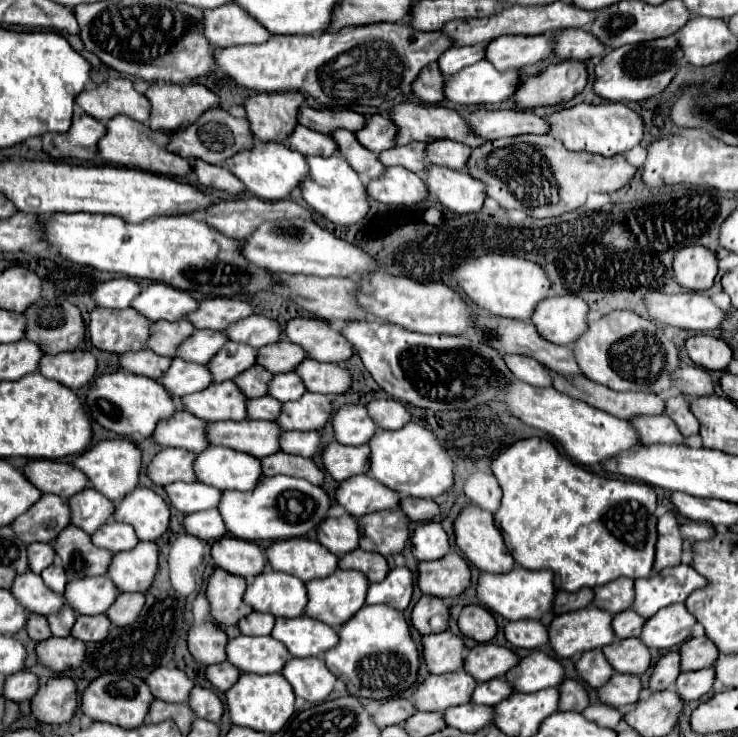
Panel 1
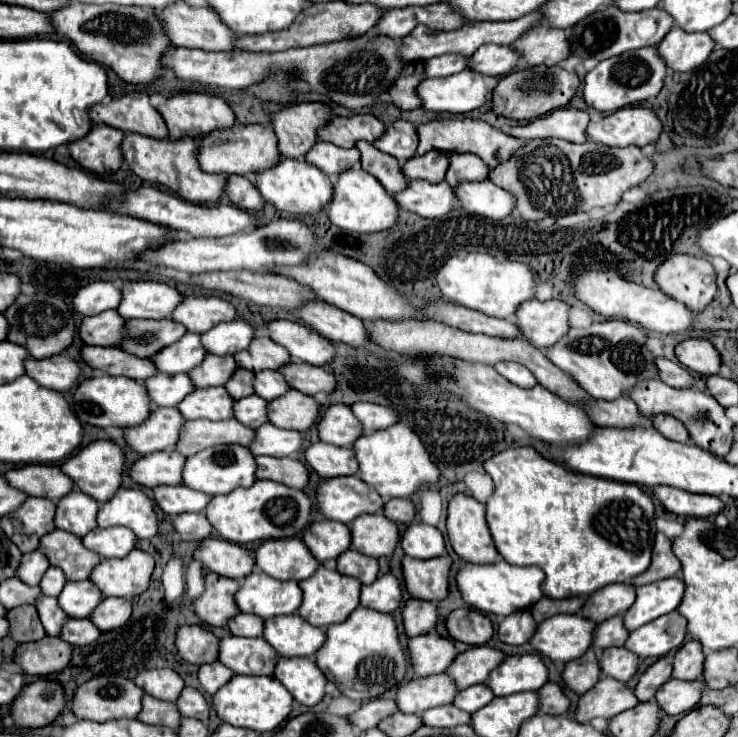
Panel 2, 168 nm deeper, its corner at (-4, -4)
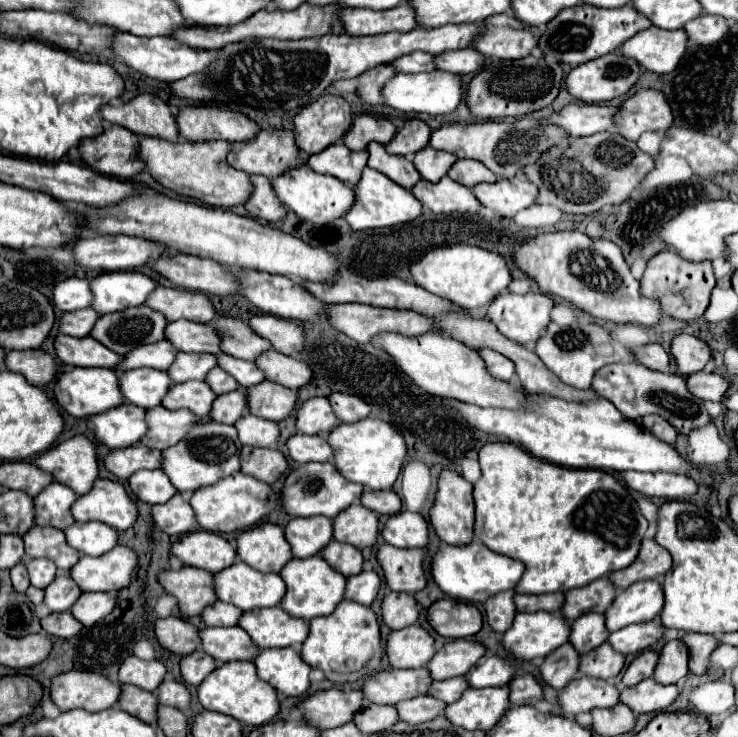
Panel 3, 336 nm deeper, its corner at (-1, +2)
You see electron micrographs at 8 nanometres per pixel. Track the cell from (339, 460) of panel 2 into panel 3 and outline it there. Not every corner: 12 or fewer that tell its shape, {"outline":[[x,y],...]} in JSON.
{"outline":[[294,434],[288,456],[294,462],[328,462],[324,436]]}

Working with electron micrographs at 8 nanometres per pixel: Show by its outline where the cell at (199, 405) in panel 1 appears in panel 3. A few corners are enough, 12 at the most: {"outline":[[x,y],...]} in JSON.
{"outline":[[174,384],[162,398],[168,410],[206,418],[216,394],[208,384]]}

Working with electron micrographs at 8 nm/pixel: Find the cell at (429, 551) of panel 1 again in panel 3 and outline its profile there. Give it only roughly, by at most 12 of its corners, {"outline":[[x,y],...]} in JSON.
{"outline":[[398,512],[382,538],[396,548],[428,544],[428,524],[416,512]]}

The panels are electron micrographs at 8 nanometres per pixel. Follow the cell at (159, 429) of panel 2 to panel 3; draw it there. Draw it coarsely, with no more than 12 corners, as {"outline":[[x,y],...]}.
{"outline":[[124,402],[88,416],[98,442],[116,450],[148,430],[144,408]]}

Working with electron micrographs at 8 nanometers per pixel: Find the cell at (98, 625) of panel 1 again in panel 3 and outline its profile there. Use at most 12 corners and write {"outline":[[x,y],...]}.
{"outline":[[70,612],[48,614],[42,628],[52,636],[70,638],[82,626]]}

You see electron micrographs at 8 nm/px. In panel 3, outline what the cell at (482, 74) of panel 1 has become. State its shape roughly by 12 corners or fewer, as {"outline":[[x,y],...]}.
{"outline":[[396,74],[382,86],[400,112],[448,114],[464,94],[460,76]]}

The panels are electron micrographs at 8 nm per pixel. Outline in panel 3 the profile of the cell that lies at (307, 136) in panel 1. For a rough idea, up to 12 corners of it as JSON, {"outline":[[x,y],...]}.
{"outline":[[342,142],[312,154],[308,166],[356,186],[368,152]]}

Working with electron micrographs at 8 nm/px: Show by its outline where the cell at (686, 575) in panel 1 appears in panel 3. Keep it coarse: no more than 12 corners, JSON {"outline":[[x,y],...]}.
{"outline":[[658,580],[620,590],[604,612],[608,632],[654,620],[664,606]]}

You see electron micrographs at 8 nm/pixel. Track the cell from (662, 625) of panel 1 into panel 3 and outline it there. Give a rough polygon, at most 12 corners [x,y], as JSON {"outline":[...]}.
{"outline":[[656,622],[620,628],[608,644],[620,654],[638,654],[662,636]]}

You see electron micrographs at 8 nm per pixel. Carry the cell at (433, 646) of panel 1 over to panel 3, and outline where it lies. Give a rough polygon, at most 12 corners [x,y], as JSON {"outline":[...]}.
{"outline":[[418,624],[386,640],[392,668],[422,668],[434,638]]}

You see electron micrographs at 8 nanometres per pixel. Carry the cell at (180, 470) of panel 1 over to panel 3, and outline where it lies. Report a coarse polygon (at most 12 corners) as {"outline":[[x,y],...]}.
{"outline":[[144,444],[112,450],[104,466],[126,480],[136,470],[160,468],[160,450]]}

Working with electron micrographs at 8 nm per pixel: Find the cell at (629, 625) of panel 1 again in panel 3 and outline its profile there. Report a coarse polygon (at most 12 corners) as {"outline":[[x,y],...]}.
{"outline":[[604,614],[572,622],[570,644],[586,654],[606,642]]}

